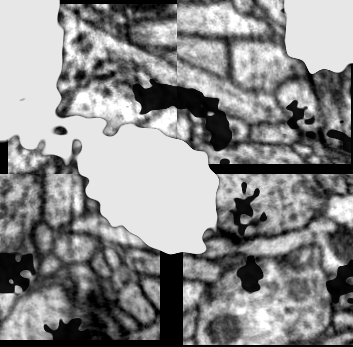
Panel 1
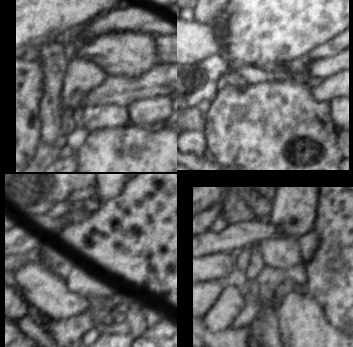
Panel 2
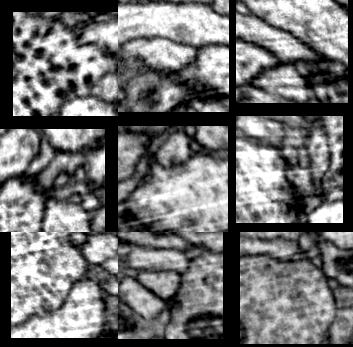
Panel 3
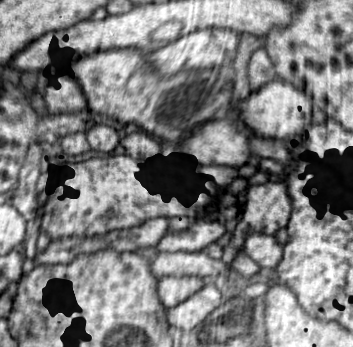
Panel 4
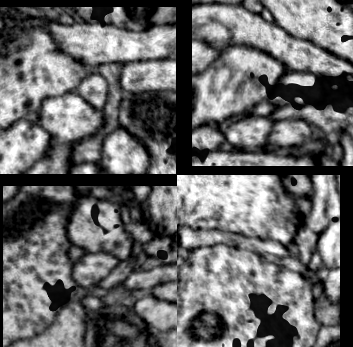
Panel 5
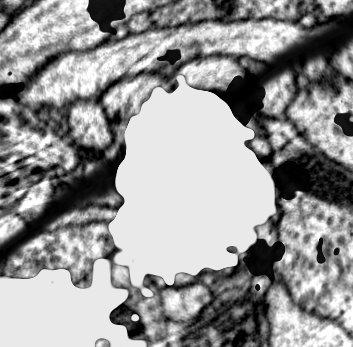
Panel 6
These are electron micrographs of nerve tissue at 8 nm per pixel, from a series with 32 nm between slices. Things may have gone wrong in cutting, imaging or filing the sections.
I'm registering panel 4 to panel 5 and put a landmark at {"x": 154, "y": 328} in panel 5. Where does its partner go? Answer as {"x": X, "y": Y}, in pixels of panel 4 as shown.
{"x": 199, "y": 323}

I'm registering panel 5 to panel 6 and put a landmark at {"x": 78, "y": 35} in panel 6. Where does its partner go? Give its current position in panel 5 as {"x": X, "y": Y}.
{"x": 298, "y": 25}

